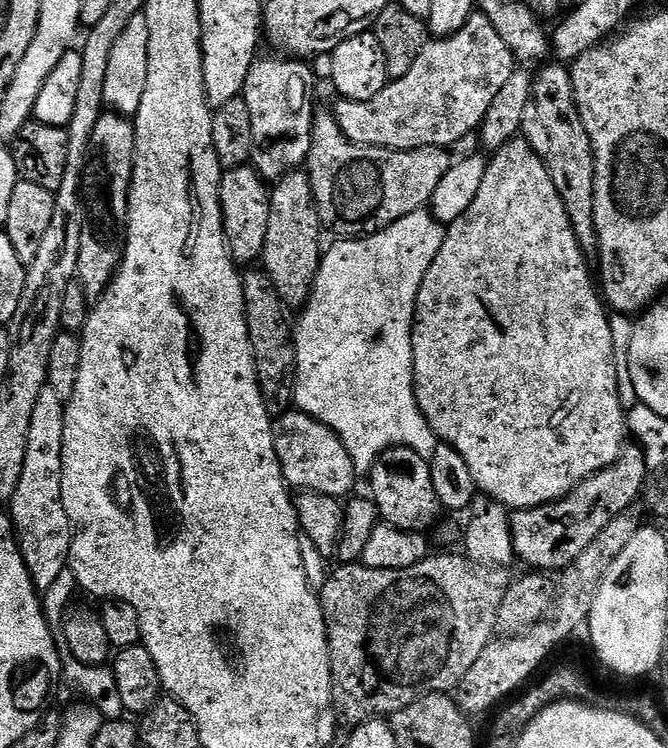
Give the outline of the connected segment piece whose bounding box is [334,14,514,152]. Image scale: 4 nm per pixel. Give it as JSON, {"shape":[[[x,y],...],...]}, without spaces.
{"shape":[[[473,14],[457,33],[440,39],[429,39],[422,54],[418,54],[418,62],[410,66],[410,74],[384,85],[384,89],[369,100],[337,99],[334,115],[342,134],[356,144],[375,146],[375,148],[391,148],[393,152],[405,152],[415,148],[446,148],[464,140],[475,133],[486,118],[486,110],[490,110],[490,102],[498,95],[498,90],[514,71],[514,57],[511,50],[502,42],[498,30],[490,22],[490,18]]]}

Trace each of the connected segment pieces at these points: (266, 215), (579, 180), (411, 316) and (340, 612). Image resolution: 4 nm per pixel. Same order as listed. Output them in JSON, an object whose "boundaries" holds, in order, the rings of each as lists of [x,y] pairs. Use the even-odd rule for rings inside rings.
{"boundaries":[[[[251,166],[229,168],[220,177],[220,205],[224,219],[224,240],[228,243],[232,259],[240,266],[255,265],[264,255],[266,226],[270,226],[269,185]]],[[[551,62],[532,82],[532,97],[526,102],[526,114],[520,127],[522,139],[546,166],[570,218],[570,226],[585,254],[598,249],[598,234],[594,226],[594,150],[586,126],[578,114],[574,98],[571,71],[563,63]]],[[[427,207],[419,208],[414,214],[406,214],[406,218],[398,218],[388,228],[376,232],[373,236],[361,236],[359,238],[340,238],[337,244],[327,245],[326,251],[320,257],[320,269],[316,275],[316,281],[312,287],[312,293],[308,303],[299,313],[300,321],[294,324],[294,339],[296,347],[296,389],[295,407],[309,415],[310,418],[324,423],[334,432],[346,446],[346,451],[353,459],[357,473],[371,473],[376,460],[388,448],[409,448],[417,452],[423,460],[431,460],[437,446],[437,438],[428,420],[422,414],[422,410],[416,401],[416,383],[414,382],[414,358],[412,357],[412,323],[416,320],[416,299],[418,290],[422,286],[422,278],[426,278],[426,270],[438,258],[438,250],[442,250],[442,242],[446,228],[441,224]]],[[[432,554],[429,555],[427,560],[418,562],[418,566],[410,566],[406,570],[374,570],[373,568],[366,567],[366,565],[361,562],[358,564],[340,564],[339,566],[336,566],[336,569],[333,567],[331,571],[327,573],[327,580],[324,584],[324,588],[318,592],[318,595],[320,598],[320,605],[322,606],[324,621],[328,627],[328,649],[330,650],[330,670],[332,671],[332,708],[334,709],[335,715],[338,717],[339,723],[343,725],[343,727],[345,724],[345,729],[351,730],[353,728],[357,728],[359,724],[365,724],[368,720],[391,717],[393,712],[397,712],[406,706],[410,706],[414,702],[418,702],[418,698],[429,696],[432,692],[451,693],[458,686],[458,682],[462,682],[462,678],[466,674],[466,670],[470,670],[470,666],[474,666],[474,661],[478,659],[478,654],[482,654],[482,650],[486,650],[486,646],[491,644],[494,637],[497,635],[498,629],[496,626],[496,615],[498,614],[498,606],[500,605],[500,598],[502,595],[501,589],[499,587],[496,589],[495,586],[483,576],[485,573],[474,567],[471,560],[460,554],[459,556],[452,555],[456,554]]]]}

